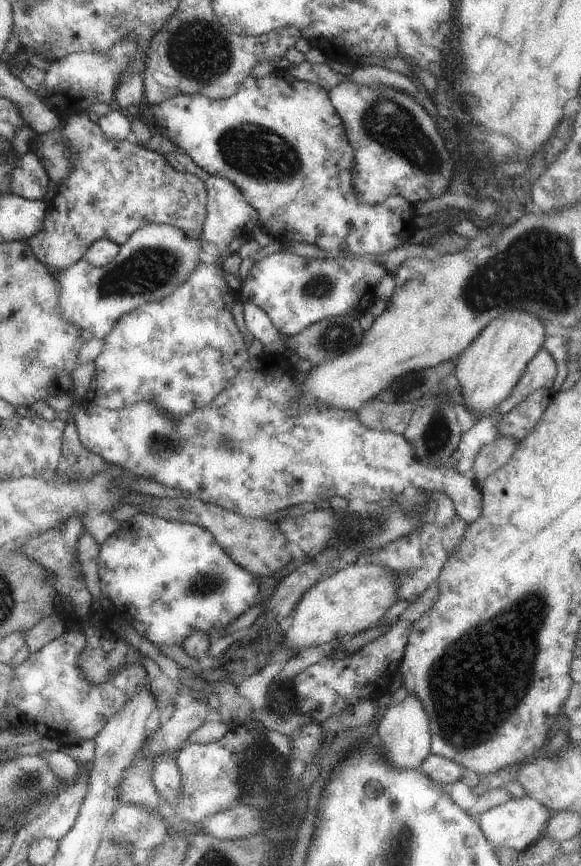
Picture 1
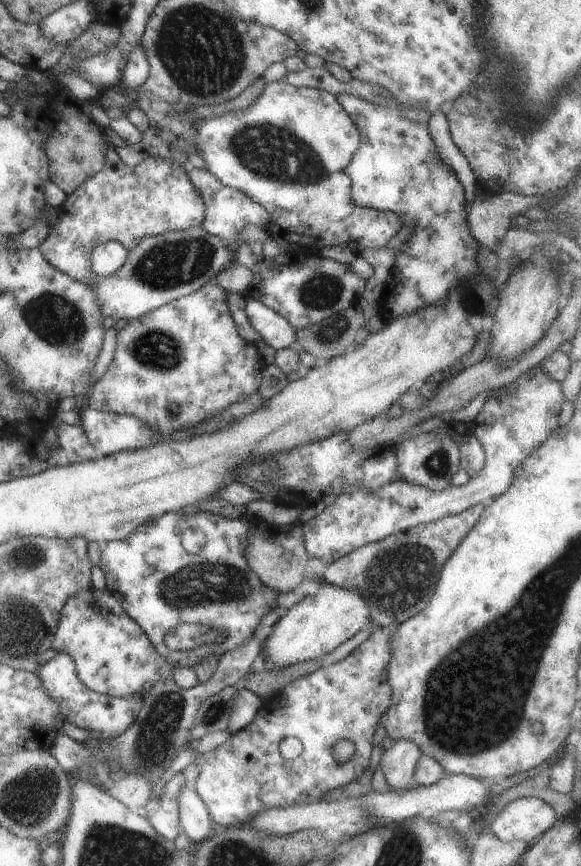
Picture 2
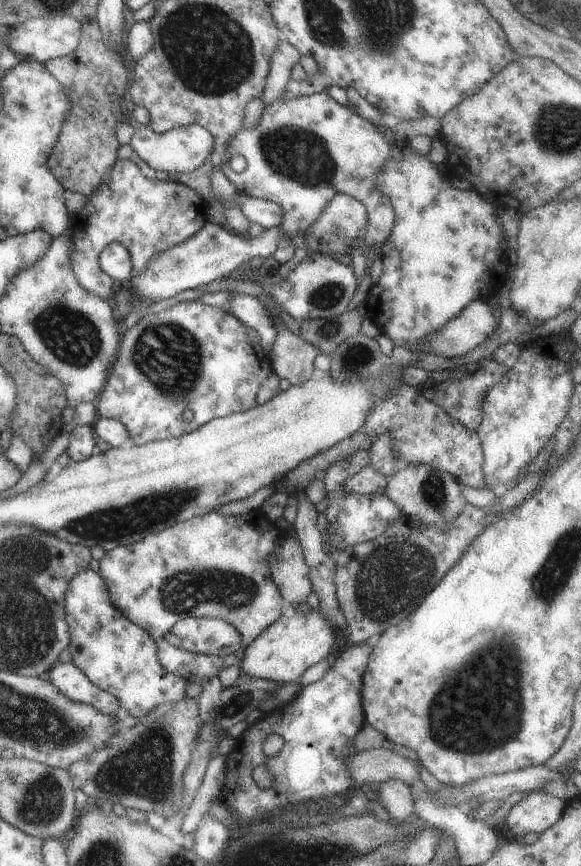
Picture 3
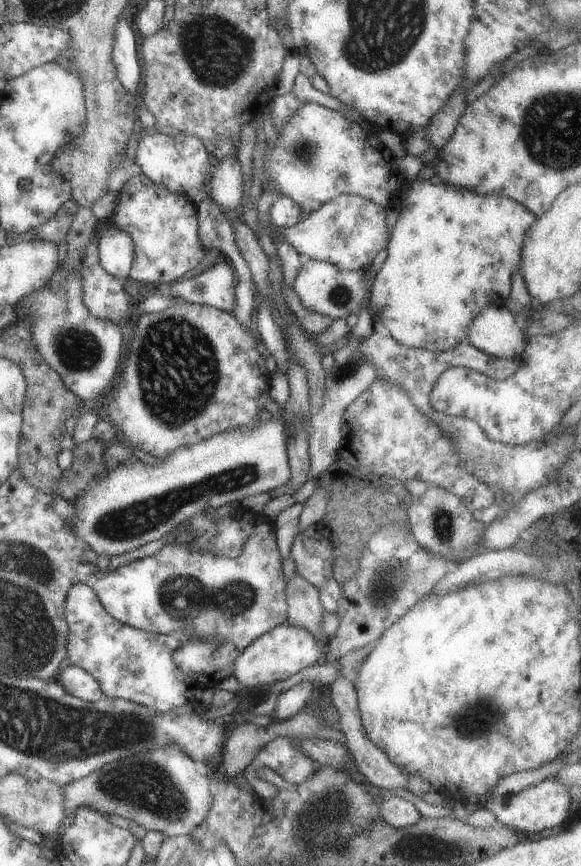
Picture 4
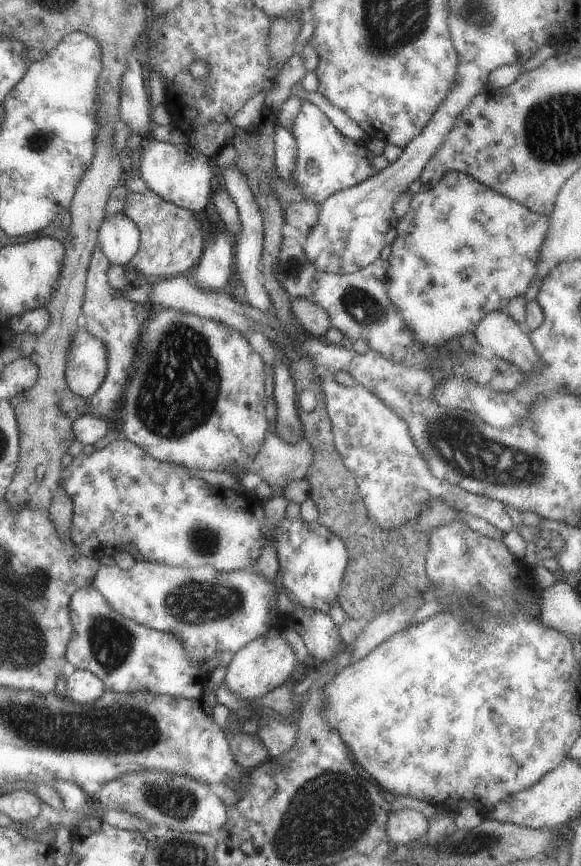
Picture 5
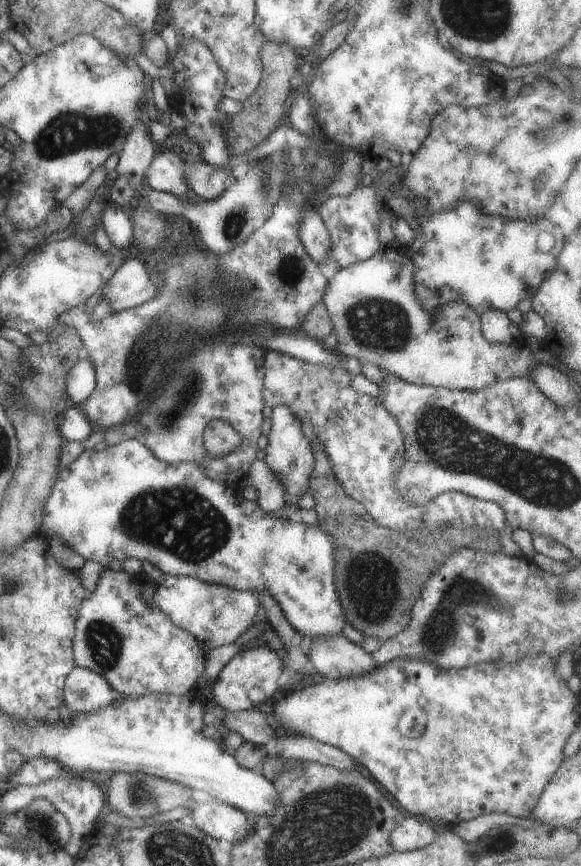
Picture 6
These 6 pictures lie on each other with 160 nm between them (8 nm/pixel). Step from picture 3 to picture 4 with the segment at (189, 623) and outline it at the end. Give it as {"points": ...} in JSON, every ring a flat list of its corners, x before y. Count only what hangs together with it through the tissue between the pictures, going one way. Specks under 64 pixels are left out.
{"points":[[90,582,75,583,67,591,64,600,64,619,68,626,66,634,66,656,71,666,88,672,99,685,103,696,125,699,150,708,154,713,162,713,181,706,190,700,191,680,172,661,173,651,191,640,186,629,175,629,167,634,155,634,133,628,111,618,90,587]]}

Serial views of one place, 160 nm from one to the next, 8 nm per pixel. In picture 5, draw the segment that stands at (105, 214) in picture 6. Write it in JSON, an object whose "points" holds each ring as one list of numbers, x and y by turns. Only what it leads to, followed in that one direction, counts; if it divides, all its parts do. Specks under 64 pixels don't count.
{"points":[[122,211,106,215,96,234,96,246,108,264,123,266,137,252,139,231]]}

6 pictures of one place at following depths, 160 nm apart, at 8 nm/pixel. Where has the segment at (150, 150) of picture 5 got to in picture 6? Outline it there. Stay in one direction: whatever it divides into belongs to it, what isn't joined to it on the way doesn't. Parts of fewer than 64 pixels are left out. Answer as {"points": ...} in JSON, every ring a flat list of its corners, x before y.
{"points":[[177,150,155,153,144,174,146,185,157,192,183,196,189,189,182,173,186,164,184,159,186,157]]}

